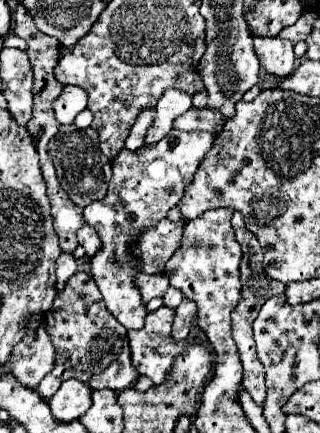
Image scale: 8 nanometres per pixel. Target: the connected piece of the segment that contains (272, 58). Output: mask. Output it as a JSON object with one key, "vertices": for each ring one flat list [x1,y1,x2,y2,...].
{"vertices":[[256,36,254,38,254,52,258,54,258,60,262,68,278,78,284,78,294,70,294,42,284,38,270,38,270,36]]}

